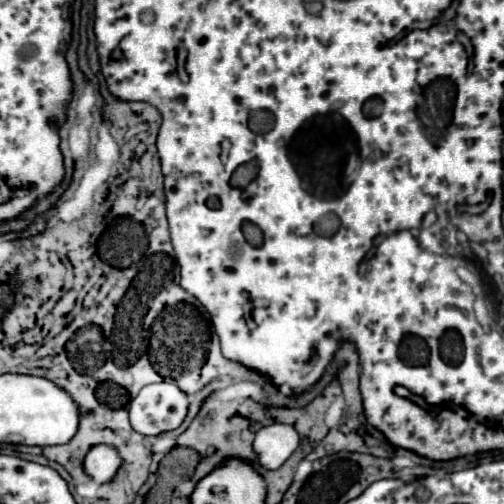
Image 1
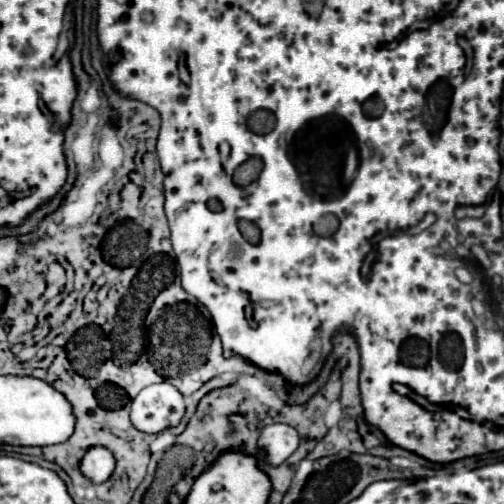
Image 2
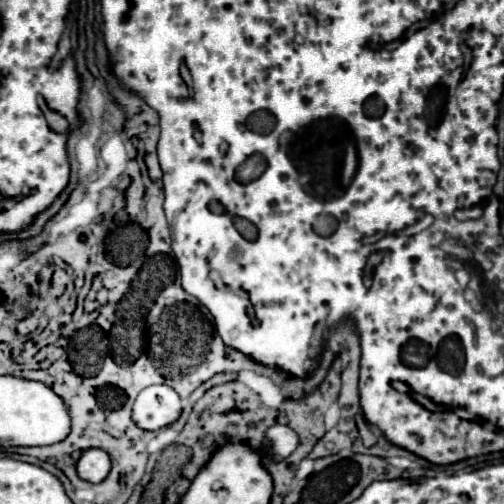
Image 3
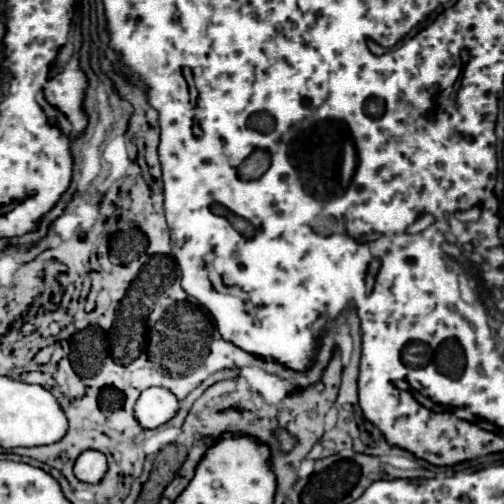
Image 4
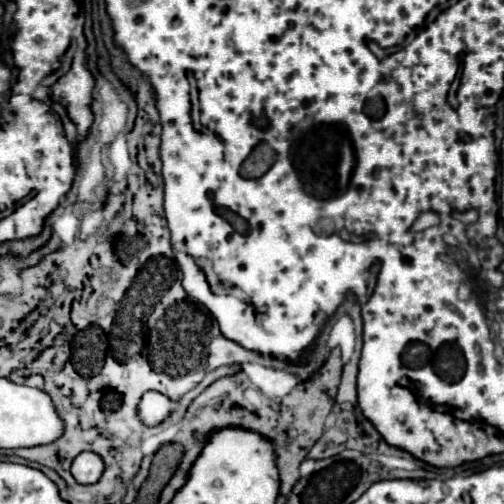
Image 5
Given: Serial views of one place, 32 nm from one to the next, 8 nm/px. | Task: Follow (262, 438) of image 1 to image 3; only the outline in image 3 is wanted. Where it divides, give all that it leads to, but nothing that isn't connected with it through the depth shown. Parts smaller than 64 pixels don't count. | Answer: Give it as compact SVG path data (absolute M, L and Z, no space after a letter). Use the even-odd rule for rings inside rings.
M280 424L268 430L268 440L276 458L286 458L298 446L298 436L288 426L280 426Z

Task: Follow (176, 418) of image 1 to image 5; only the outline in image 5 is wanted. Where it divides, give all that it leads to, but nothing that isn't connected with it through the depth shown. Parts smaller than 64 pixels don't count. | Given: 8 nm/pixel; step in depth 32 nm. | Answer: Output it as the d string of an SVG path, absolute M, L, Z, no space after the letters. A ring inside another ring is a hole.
M144 394L142 402L138 406L138 412L140 412L144 424L156 426L170 414L172 408L174 408L174 402L164 398L162 394Z

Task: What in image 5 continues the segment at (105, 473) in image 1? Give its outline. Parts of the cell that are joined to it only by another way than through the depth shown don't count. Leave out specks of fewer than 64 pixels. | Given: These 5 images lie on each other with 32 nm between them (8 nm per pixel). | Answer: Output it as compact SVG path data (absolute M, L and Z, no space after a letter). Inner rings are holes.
M82 452L72 460L70 472L74 476L74 480L78 484L94 484L98 482L100 474L104 470L104 464L100 460L100 456L92 454L92 452Z

